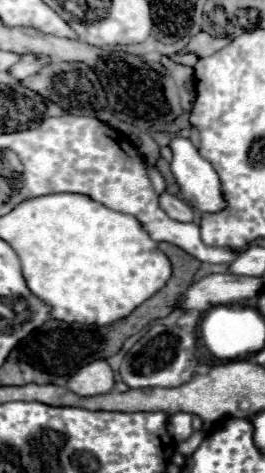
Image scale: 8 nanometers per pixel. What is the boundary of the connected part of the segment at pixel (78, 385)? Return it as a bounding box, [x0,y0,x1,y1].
[67,360,115,396]

